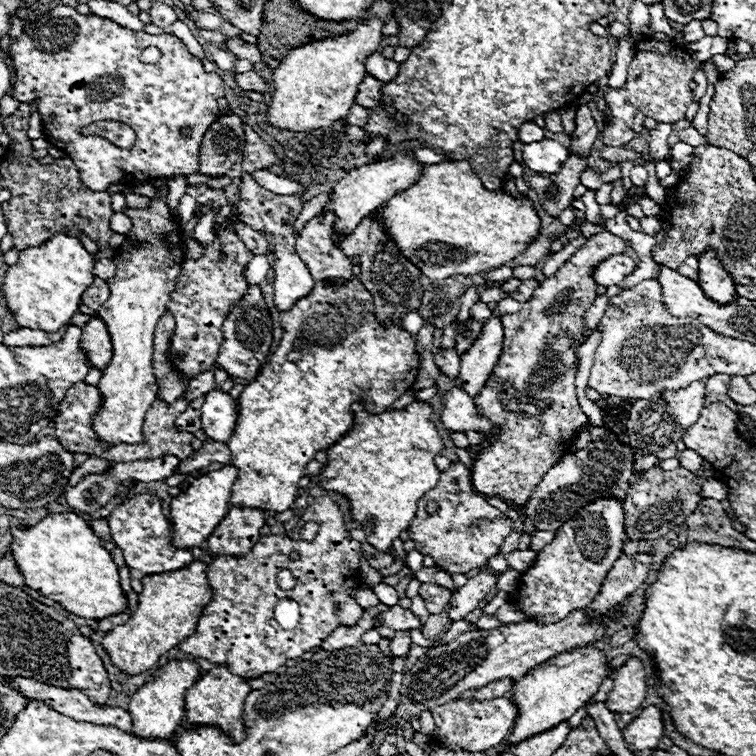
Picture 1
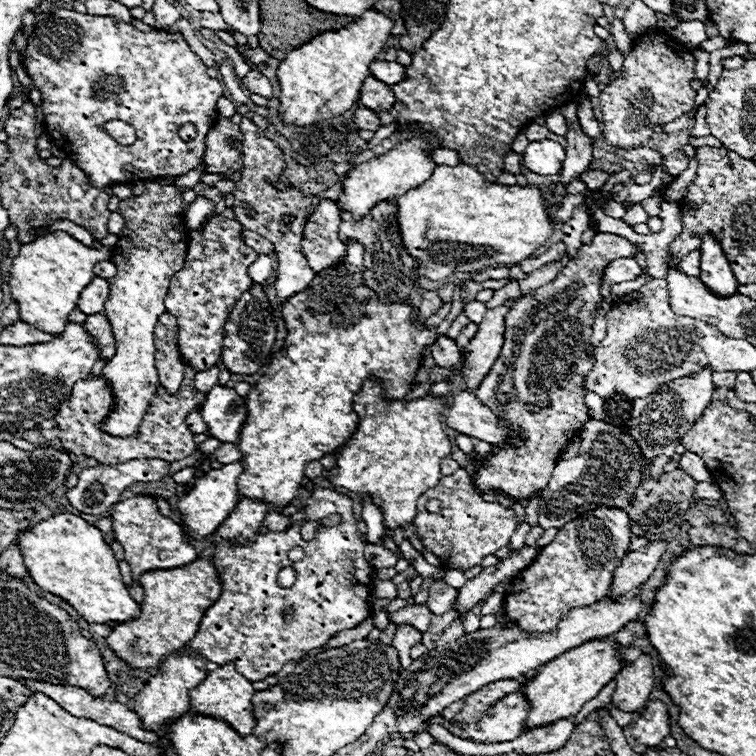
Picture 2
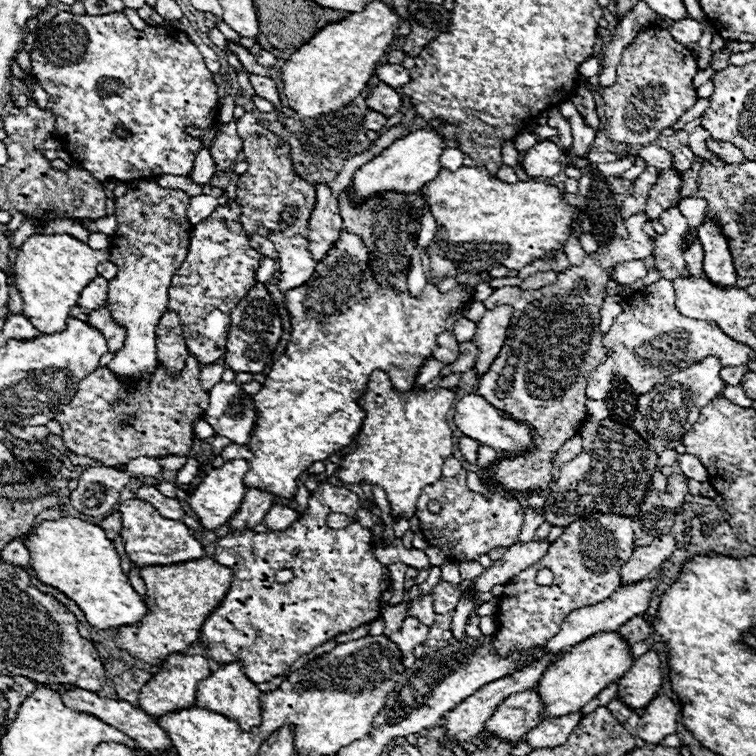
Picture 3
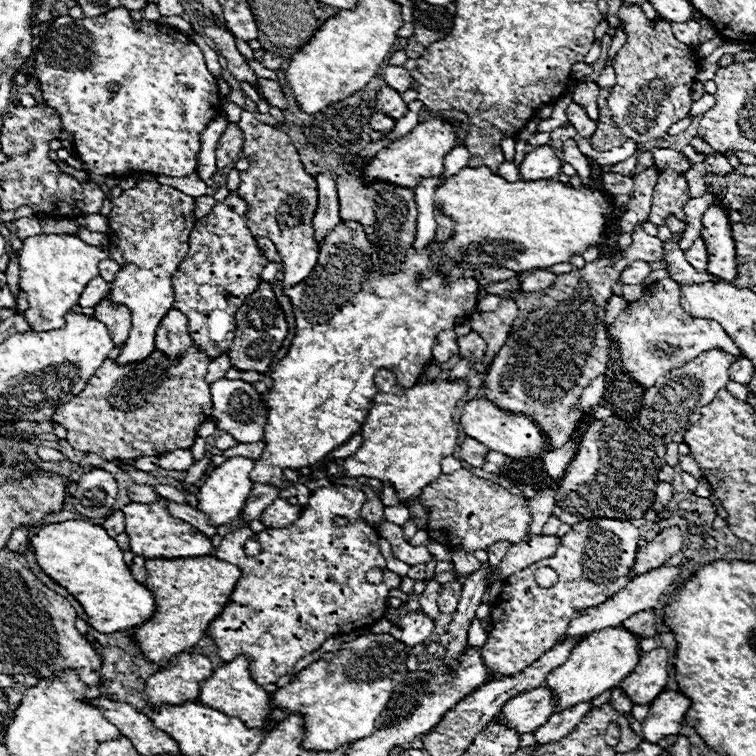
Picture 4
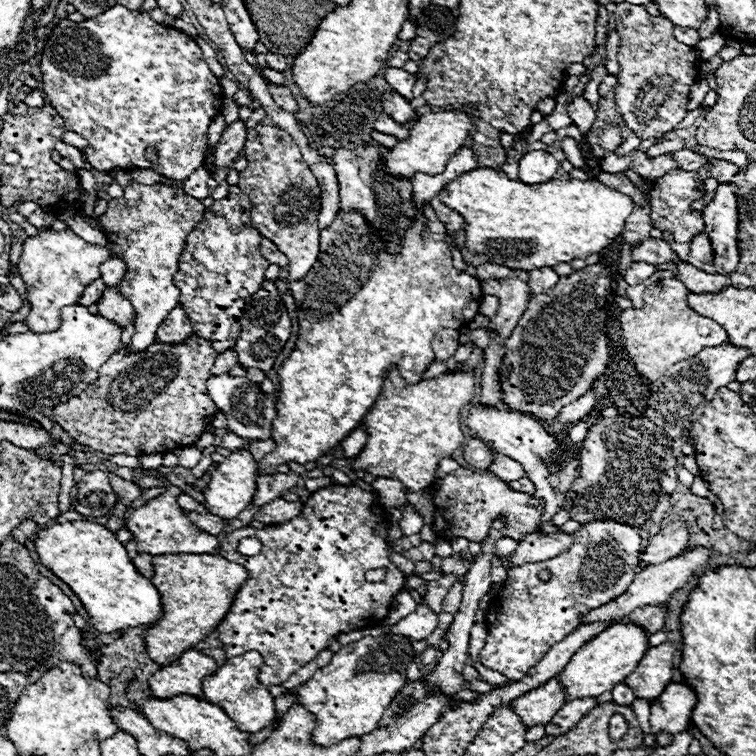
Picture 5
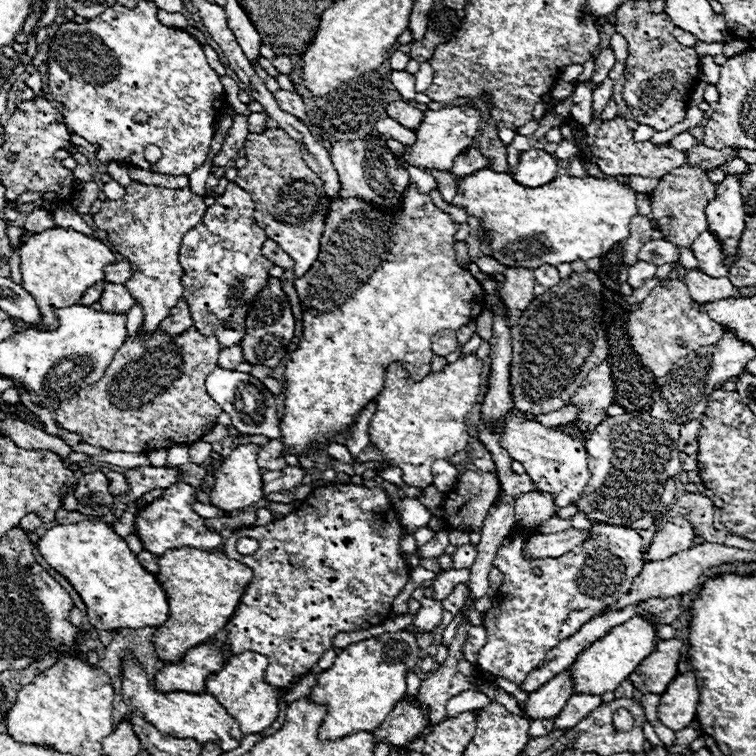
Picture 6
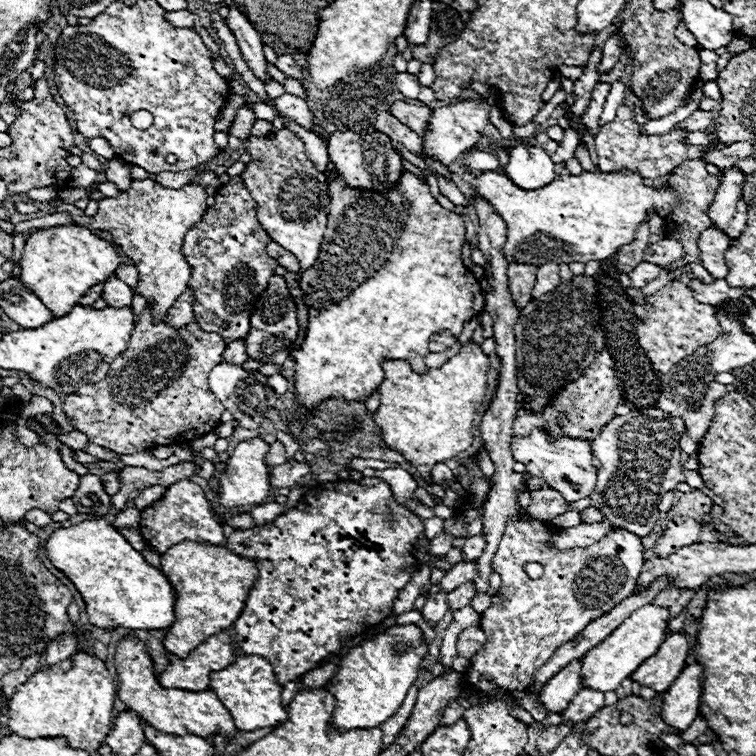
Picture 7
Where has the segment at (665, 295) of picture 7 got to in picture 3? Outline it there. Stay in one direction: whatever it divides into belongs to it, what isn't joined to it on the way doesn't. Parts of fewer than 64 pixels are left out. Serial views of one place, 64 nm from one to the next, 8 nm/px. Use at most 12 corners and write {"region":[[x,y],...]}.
{"region":[[666,278],[624,298],[608,358],[588,380],[616,374],[640,396],[704,356],[724,368],[752,350],[716,322],[682,316]]}

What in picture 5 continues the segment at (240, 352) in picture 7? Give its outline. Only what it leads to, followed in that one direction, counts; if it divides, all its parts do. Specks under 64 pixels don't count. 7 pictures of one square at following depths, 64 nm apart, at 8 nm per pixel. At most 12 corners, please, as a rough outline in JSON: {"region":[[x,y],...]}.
{"region":[[234,348],[216,356],[212,374],[230,372],[238,364]]}

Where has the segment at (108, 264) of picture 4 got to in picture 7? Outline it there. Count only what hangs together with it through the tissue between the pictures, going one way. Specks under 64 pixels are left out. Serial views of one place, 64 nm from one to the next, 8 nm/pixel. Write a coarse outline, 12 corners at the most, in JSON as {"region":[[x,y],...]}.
{"region":[[128,264],[116,270],[116,276],[124,280],[132,290],[140,278],[136,266]]}

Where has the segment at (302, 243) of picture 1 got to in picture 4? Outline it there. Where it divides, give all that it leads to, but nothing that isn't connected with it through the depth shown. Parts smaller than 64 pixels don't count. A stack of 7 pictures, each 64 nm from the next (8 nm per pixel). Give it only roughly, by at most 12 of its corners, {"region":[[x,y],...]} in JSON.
{"region":[[320,172],[316,242],[340,224],[334,176]]}

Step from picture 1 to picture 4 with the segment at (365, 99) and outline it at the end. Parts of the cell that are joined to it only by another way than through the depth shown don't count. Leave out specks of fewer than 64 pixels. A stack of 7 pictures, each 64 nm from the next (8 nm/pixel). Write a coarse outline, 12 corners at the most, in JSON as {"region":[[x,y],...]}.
{"region":[[382,86],[376,108],[394,120],[408,112],[396,90]]}

